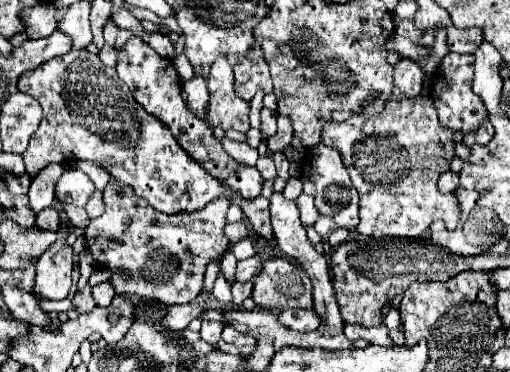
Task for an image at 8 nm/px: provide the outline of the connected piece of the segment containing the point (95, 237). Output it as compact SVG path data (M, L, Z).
M112 180L104 190L104 206L104 214L86 228L84 240L94 264L112 270L110 282L116 294L136 294L142 300L168 306L192 302L204 288L206 266L230 248L230 240L222 232L230 206L225 196L216 198L202 212L164 214L136 196L128 184Z

